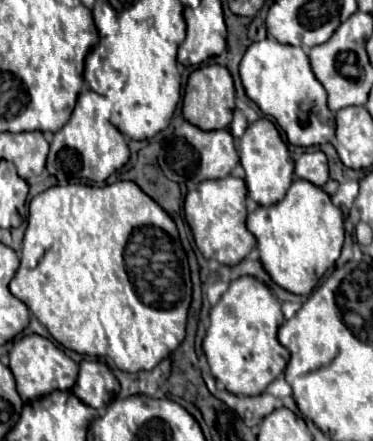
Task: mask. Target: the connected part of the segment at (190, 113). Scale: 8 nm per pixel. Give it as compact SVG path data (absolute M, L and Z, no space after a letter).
M207 65L201 69L195 69L185 85L185 95L183 95L183 117L203 129L203 131L213 131L213 129L227 129L233 117L235 109L235 87L233 87L233 77L231 73L221 67L221 65Z

